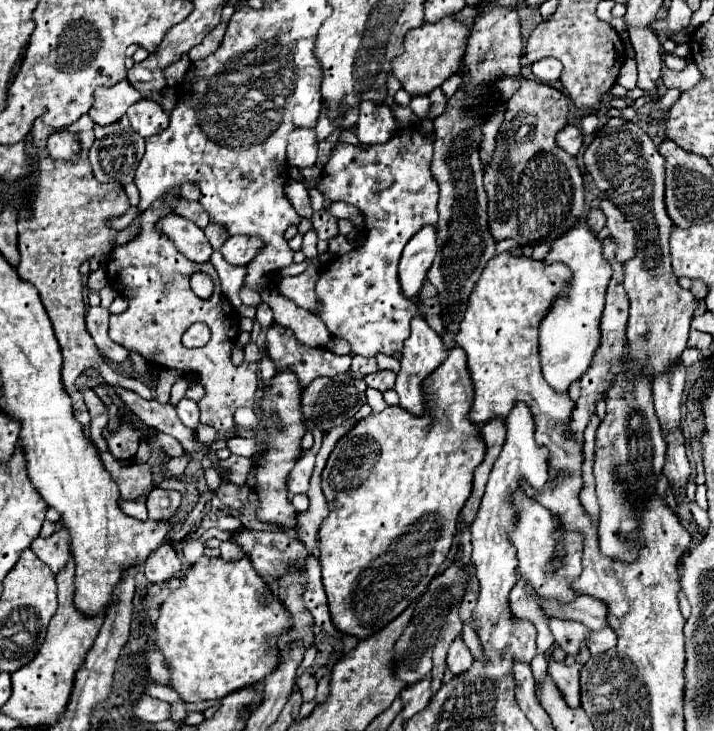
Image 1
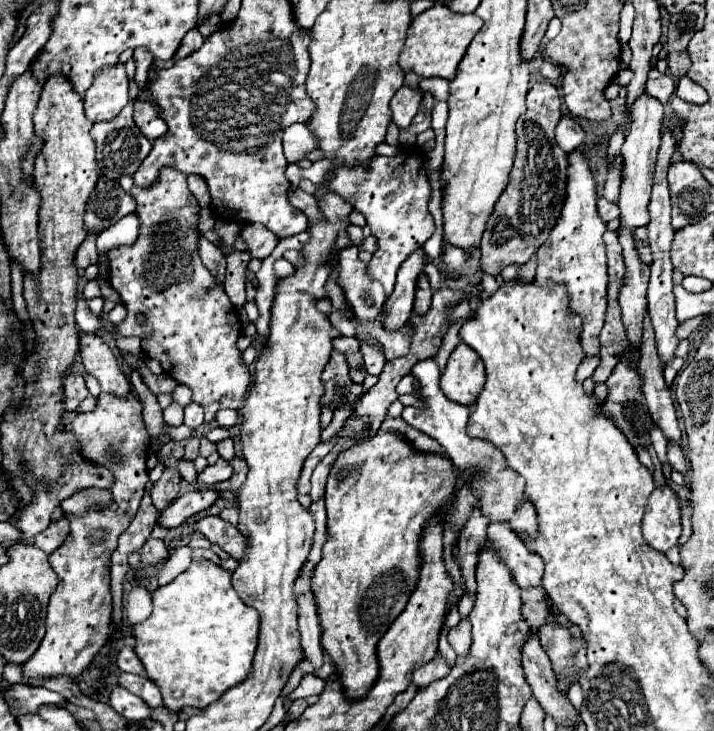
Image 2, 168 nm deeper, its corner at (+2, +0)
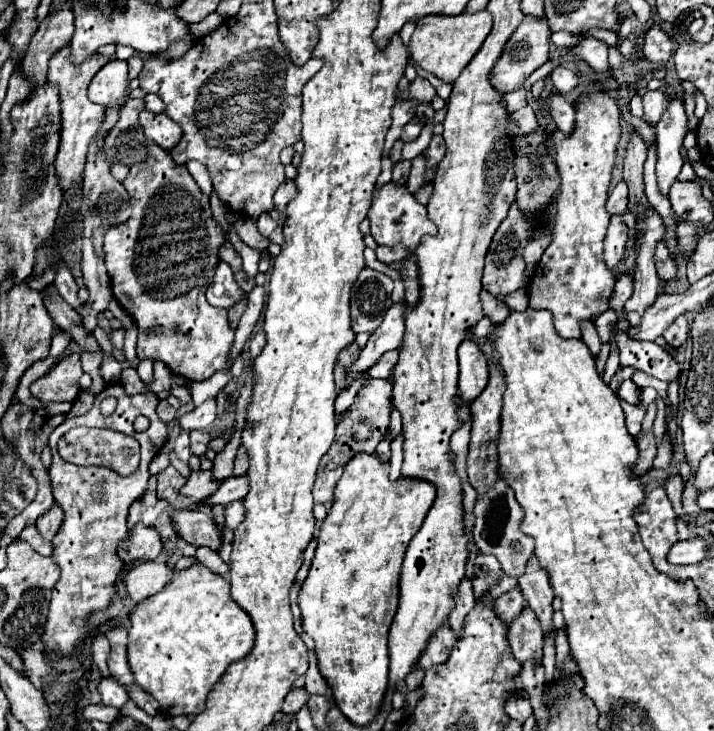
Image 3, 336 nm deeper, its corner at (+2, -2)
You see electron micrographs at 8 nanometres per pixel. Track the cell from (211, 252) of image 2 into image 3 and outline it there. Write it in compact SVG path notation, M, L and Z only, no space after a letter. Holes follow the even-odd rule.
M220 263L216 269L216 275L206 291L206 299L210 305L214 307L222 307L222 309L230 309L236 303L240 303L246 297L246 293L240 289L240 285L234 281L232 269L228 263Z

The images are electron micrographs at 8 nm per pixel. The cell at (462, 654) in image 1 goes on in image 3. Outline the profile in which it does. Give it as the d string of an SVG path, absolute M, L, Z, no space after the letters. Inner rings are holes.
M468 577L462 579L462 583L458 587L458 593L454 595L454 603L456 603L456 607L452 609L452 615L448 617L448 621L452 625L452 631L456 635L460 635L462 633L462 625L464 625L464 617L472 611L474 603L476 603L474 601L474 593L472 593L472 581Z

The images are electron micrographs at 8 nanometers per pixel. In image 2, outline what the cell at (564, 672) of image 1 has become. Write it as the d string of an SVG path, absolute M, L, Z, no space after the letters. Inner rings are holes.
M544 623L544 627L538 629L538 637L542 649L552 661L556 677L568 685L576 683L586 667L584 641L574 641L568 629L558 623Z

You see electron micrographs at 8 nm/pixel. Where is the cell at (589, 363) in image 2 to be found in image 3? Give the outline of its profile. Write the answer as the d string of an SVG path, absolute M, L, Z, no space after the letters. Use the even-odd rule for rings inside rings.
M582 321L582 339L584 343L588 345L588 349L592 353L598 353L600 351L600 337L598 337L598 331L596 331L596 325L594 321Z

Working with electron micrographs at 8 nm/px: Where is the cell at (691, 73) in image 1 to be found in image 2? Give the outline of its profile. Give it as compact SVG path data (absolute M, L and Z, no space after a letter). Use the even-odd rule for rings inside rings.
M656 67L650 69L646 87L648 87L648 93L656 95L656 99L660 99L662 103L666 103L675 91L675 83L672 82L672 78L670 80L670 76L660 73Z

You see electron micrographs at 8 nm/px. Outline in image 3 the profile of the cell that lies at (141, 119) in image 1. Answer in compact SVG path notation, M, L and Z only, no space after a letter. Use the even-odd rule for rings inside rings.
M142 111L140 113L140 125L146 133L146 139L156 141L160 147L164 149L174 149L174 145L182 139L184 131L178 123L174 123L168 115L160 113L150 113L150 111Z

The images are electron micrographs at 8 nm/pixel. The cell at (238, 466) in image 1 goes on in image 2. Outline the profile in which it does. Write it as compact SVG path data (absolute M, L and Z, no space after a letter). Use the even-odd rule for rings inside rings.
M218 459L216 465L208 465L202 473L198 473L198 481L202 483L218 483L218 481L226 481L232 475L232 467L226 459Z

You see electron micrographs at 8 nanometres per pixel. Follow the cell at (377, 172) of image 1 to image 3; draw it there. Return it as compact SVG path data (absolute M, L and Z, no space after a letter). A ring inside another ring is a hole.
M388 183L382 189L376 189L368 217L370 217L370 233L378 245L394 247L398 243L404 243L410 251L414 251L424 235L436 235L436 225L428 219L426 207L420 205L414 199L414 195L406 191L406 187L400 187L394 183Z

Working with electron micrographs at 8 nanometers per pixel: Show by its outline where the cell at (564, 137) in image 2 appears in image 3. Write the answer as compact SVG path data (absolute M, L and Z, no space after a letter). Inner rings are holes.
M550 95L546 101L548 113L554 119L556 127L564 133L572 133L574 129L574 105L568 103L562 95Z

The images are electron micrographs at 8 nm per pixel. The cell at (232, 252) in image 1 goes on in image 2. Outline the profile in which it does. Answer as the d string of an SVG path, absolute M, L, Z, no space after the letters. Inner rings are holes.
M252 223L246 229L242 229L240 237L246 243L246 247L248 247L246 253L252 259L266 259L274 251L274 247L278 245L278 237L272 235L272 231L268 231L260 223Z

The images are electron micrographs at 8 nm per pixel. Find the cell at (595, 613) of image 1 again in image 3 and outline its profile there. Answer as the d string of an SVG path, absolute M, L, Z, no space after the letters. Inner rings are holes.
M514 587L512 591L500 595L494 603L494 613L504 621L504 623L510 623L518 613L520 609L526 605L524 601L524 595L520 593L518 587Z

